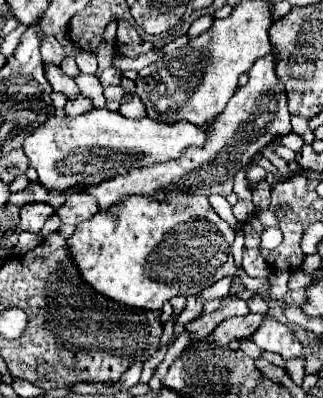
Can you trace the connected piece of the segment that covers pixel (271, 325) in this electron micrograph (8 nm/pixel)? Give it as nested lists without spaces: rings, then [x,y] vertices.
[[[267,316],[265,322],[259,326],[259,330],[251,336],[251,340],[267,352],[275,352],[283,356],[283,360],[291,358],[303,358],[303,348],[295,334],[281,324],[275,316]]]

